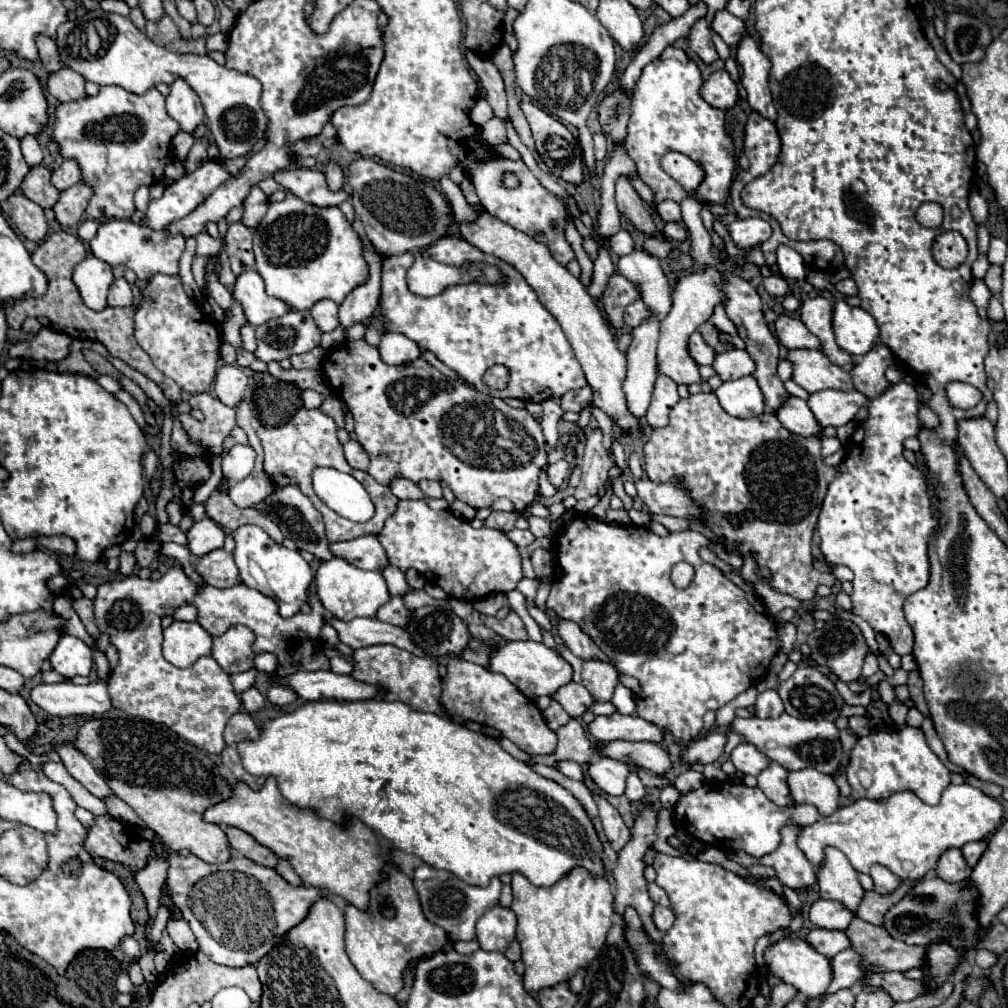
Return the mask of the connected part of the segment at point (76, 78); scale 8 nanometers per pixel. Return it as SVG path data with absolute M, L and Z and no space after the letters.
M61 69L61 73L51 73L47 87L49 93L61 103L71 103L87 97L85 79L73 69Z

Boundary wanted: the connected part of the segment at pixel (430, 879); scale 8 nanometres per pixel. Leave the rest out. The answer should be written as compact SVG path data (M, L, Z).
M421 865L415 871L413 885L419 893L425 917L431 923L443 927L453 941L471 941L471 939L475 939L475 921L477 921L477 917L481 917L481 913L485 913L485 909L491 909L493 905L497 905L499 895L501 895L499 877L493 877L487 887L477 887L477 885L469 885L469 883L461 881L459 877L455 877L449 871L435 869L431 865Z

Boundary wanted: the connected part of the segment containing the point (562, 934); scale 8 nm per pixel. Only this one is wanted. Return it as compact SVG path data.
M575 867L551 887L533 887L521 873L513 873L511 887L515 897L511 909L519 919L517 941L523 951L527 991L557 985L597 957L615 913L609 877L593 877L585 867Z

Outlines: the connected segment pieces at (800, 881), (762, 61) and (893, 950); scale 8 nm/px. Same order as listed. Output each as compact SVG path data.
M785 825L781 827L781 845L775 853L757 859L749 859L745 853L733 853L731 859L739 865L769 865L775 869L777 879L793 891L809 891L817 883L815 867L807 861L805 853L797 847L797 837L803 831L801 825Z
M745 35L741 39L741 45L737 47L737 63L743 69L741 81L743 81L743 87L747 91L749 107L757 115L775 123L777 111L773 107L773 99L771 99L771 91L769 91L771 63L749 35Z
M859 917L845 929L851 939L851 947L865 957L865 967L875 971L907 971L913 967L925 967L925 945L907 945L893 939L883 927L871 925Z

